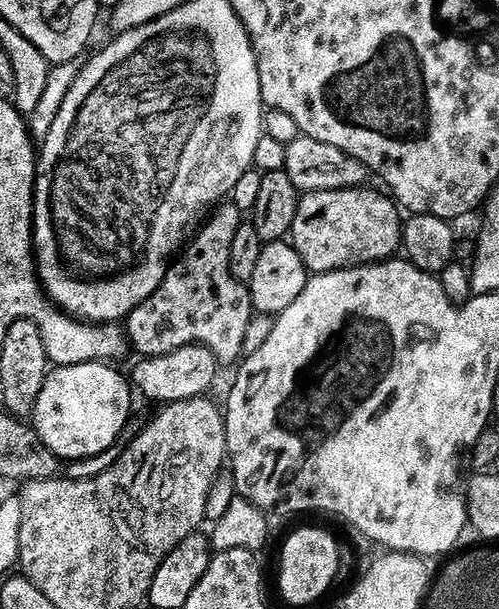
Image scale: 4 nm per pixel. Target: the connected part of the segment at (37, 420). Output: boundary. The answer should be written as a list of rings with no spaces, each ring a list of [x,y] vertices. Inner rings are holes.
[[[106,362],[55,367],[36,398],[32,427],[44,446],[63,462],[86,460],[106,452],[122,436],[130,420],[132,384]]]

